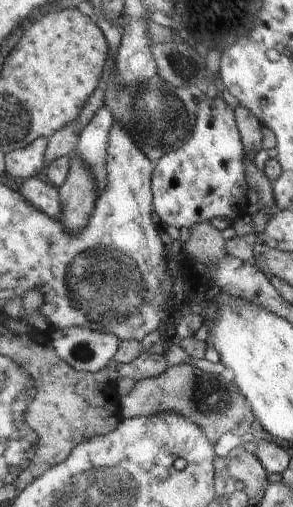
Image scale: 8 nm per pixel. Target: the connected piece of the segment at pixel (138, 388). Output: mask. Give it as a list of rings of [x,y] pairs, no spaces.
[[[188,363],[169,365],[162,374],[137,381],[133,390],[120,396],[119,402],[122,418],[149,417],[163,412],[175,412],[189,418],[203,430],[213,445],[223,434],[238,432],[241,422],[248,419],[253,422],[254,419],[245,396],[234,381],[226,383],[221,375],[203,372]]]

